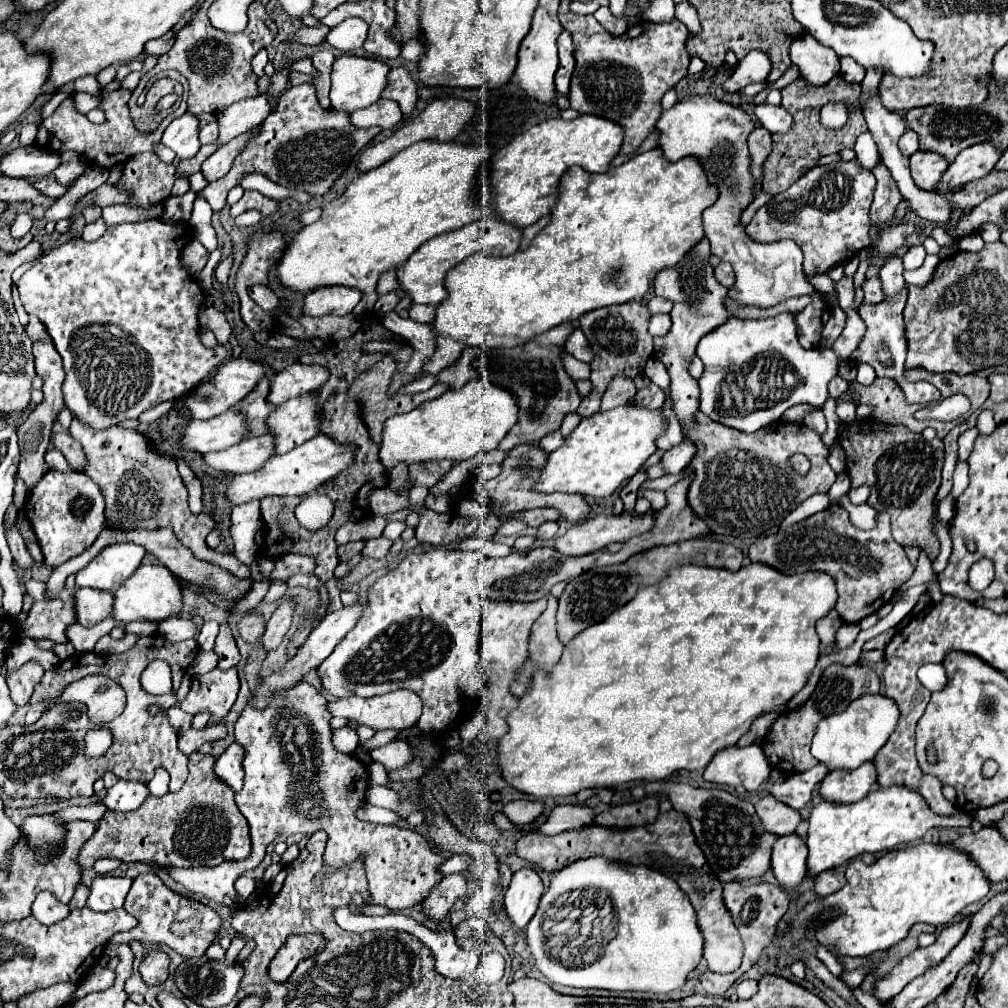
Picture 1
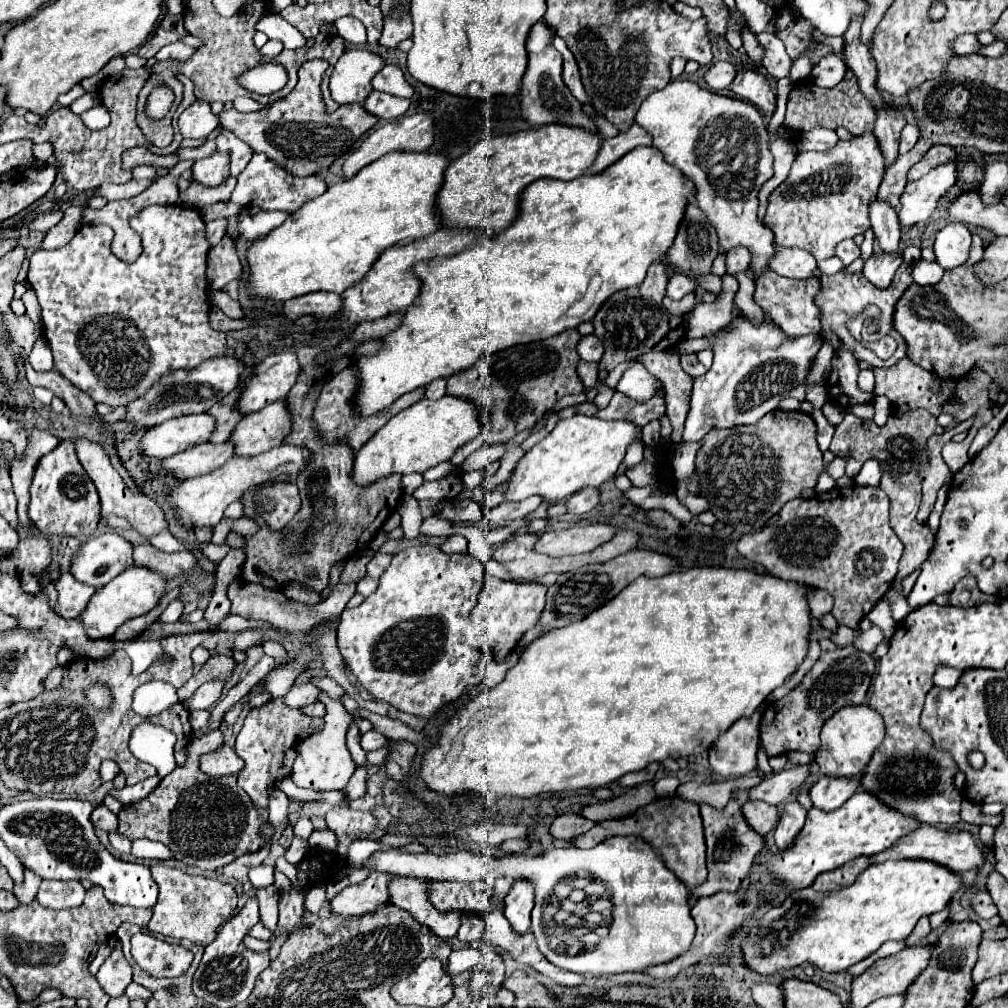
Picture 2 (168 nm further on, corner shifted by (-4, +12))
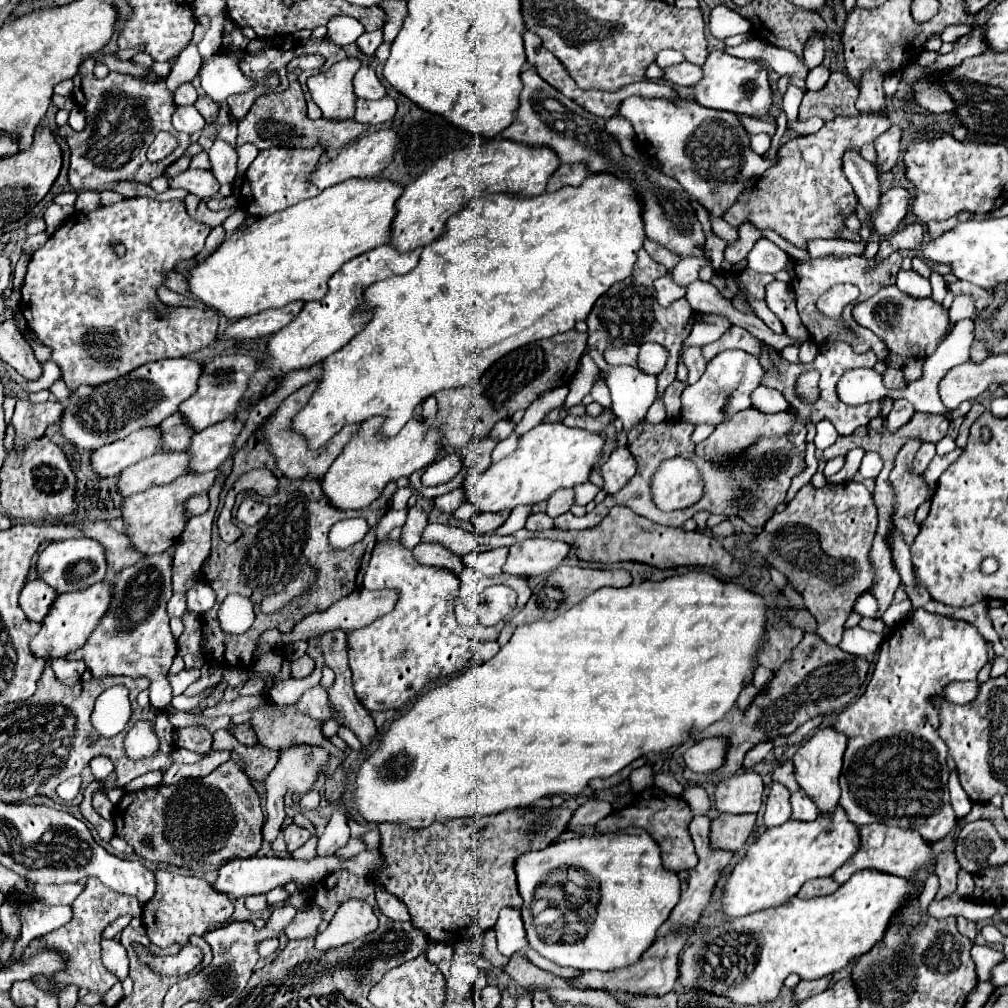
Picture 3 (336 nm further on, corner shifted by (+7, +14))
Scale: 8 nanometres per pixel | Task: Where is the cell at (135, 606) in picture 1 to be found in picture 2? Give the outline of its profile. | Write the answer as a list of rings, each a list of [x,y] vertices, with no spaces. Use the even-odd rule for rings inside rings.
[[[131,566],[125,572],[121,572],[107,586],[97,590],[97,594],[89,600],[85,614],[81,614],[81,620],[85,624],[89,638],[113,636],[115,630],[125,620],[131,620],[135,616],[143,616],[149,610],[153,610],[161,602],[161,596],[165,594],[165,586],[167,586],[167,580],[161,574],[157,574],[157,572],[153,572],[151,568],[145,568],[145,566]]]

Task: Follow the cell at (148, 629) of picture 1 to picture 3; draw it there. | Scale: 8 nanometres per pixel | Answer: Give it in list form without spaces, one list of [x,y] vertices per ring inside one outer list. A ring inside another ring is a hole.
[[[174,592],[174,596],[168,602],[168,616],[170,618],[182,618],[186,612],[186,594]]]

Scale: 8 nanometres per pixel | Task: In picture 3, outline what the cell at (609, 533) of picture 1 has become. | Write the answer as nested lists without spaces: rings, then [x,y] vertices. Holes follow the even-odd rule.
[[[528,538],[512,544],[508,550],[508,560],[502,566],[502,572],[520,578],[532,578],[558,568],[562,560],[568,556],[570,546],[558,540]]]

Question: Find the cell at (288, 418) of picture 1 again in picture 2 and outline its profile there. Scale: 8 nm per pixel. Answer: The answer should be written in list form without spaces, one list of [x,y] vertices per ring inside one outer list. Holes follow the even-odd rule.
[[[279,400],[253,414],[247,414],[237,424],[229,440],[235,442],[239,456],[255,456],[281,446],[291,428],[291,410],[287,408],[285,400]]]

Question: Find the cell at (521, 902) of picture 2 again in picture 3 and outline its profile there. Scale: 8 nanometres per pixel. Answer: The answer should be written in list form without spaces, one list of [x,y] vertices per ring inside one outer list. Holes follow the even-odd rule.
[[[504,908],[500,912],[494,932],[498,940],[498,952],[504,956],[514,956],[516,952],[524,952],[528,948],[522,916],[520,912],[514,912],[514,908]]]

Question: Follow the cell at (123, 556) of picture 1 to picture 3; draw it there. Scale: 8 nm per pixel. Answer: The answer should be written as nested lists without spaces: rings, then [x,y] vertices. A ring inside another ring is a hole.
[[[70,538],[70,540],[54,540],[50,542],[38,556],[36,562],[38,578],[44,580],[50,588],[54,588],[58,594],[62,592],[74,592],[84,590],[100,580],[104,580],[106,574],[106,558],[104,548],[90,540],[90,538]]]

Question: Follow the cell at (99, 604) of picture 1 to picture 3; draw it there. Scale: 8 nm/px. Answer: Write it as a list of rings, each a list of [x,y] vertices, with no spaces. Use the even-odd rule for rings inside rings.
[[[32,580],[32,582],[24,584],[18,602],[28,620],[42,622],[42,616],[46,616],[50,604],[54,602],[54,594],[56,592],[52,588],[46,588],[46,584],[42,584],[42,580]]]

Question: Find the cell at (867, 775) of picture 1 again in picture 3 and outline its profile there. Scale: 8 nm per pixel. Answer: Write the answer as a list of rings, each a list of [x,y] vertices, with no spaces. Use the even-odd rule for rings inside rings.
[[[802,790],[792,792],[792,816],[790,820],[798,820],[798,822],[812,822],[816,820],[818,812],[814,812],[814,804],[810,804],[810,800],[806,800],[806,794]]]

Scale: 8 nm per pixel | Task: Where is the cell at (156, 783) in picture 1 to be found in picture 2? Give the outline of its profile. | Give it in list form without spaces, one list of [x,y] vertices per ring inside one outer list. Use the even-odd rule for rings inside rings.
[[[143,722],[141,726],[137,726],[137,730],[133,730],[129,740],[131,752],[139,760],[155,766],[161,778],[171,774],[177,766],[173,758],[173,744],[175,744],[173,732],[149,722]]]

